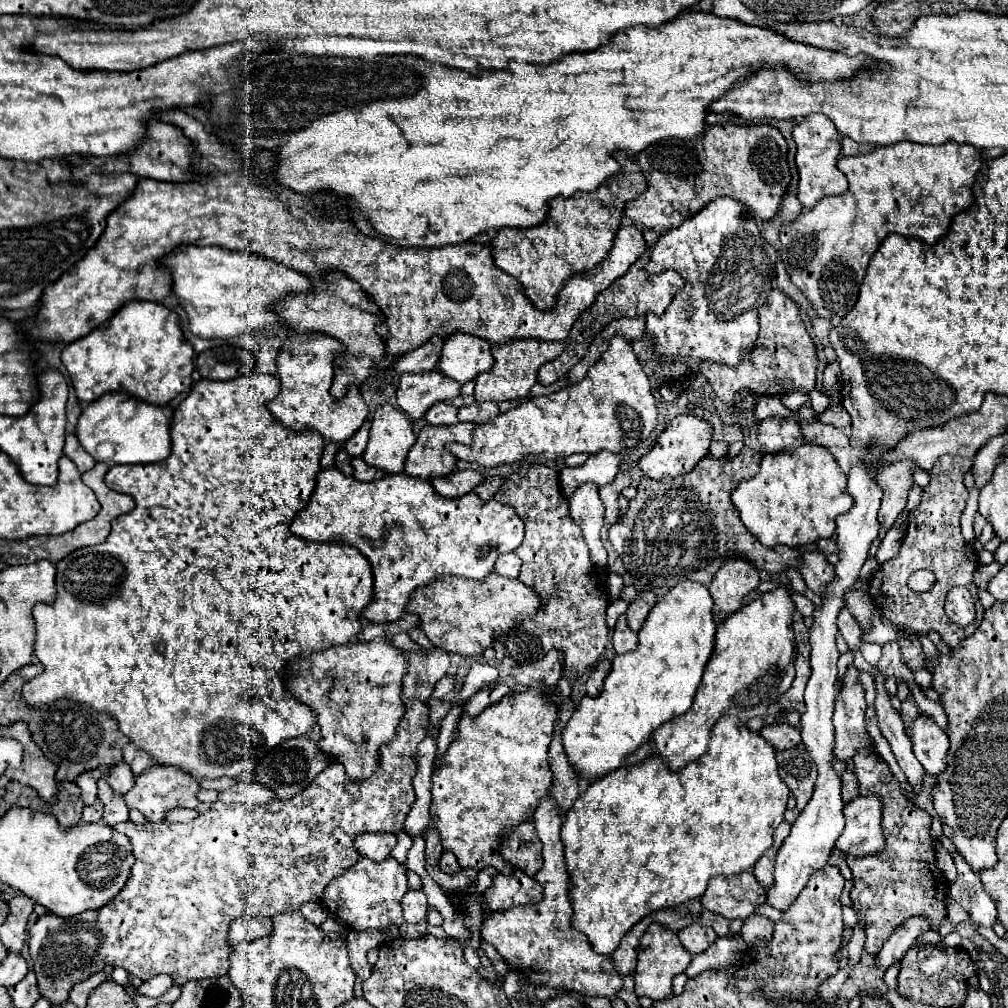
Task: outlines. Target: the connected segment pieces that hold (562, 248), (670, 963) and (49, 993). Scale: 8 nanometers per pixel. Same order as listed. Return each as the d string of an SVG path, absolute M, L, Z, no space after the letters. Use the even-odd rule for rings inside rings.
M621 150L613 154L621 164L621 172L607 178L595 192L575 192L573 196L557 196L549 202L547 220L533 228L503 228L493 238L495 264L517 278L525 296L539 310L553 310L565 282L581 272L599 266L613 248L615 234L629 200L635 200L647 190L645 174L637 162Z
M653 922L641 938L637 968L635 968L635 994L647 996L651 1000L665 1000L673 992L673 978L685 972L689 962L691 962L691 954L685 952L677 932L665 928L663 924Z
M405 700L405 714L399 720L399 728L397 728L397 736L393 738L391 744L383 746L379 752L379 768L365 780L353 782L345 776L343 764L339 760L333 760L321 774L317 774L317 778L313 780L313 784L309 784L309 788L305 788L301 794L297 794L291 800L273 800L267 806L259 806L259 808L245 808L243 804L225 804L225 802L215 802L211 804L211 810L205 814L199 814L195 820L185 822L185 824L175 824L175 822L157 822L157 824L135 824L131 820L121 822L115 826L117 832L123 832L125 836L129 836L131 844L133 844L133 854L135 854L135 866L131 870L131 878L125 884L125 888L103 908L95 910L95 912L85 912L81 916L73 916L73 918L61 918L55 914L43 914L35 920L35 924L29 930L29 954L33 960L33 972L37 976L37 986L43 998L47 998L51 1004L63 1004L69 998L71 988L81 982L87 980L91 974L101 972L105 966L123 966L129 974L141 978L141 980L149 980L157 974L169 974L173 976L175 984L183 986L189 980L201 980L201 978L215 978L215 976L225 976L229 970L229 956L233 952L227 932L229 932L229 924L233 918L241 916L241 914L253 914L253 916L275 916L281 912L297 912L301 904L305 902L319 902L327 884L331 880L335 880L337 876L341 876L343 872L347 872L347 868L351 868L357 860L359 860L359 852L353 848L353 840L359 834L365 832L391 832L391 834L399 834L403 830L403 822L405 816L411 808L411 804L415 802L415 792L413 792L413 776L417 774L417 744L425 738L425 726L427 726L427 704L421 700Z

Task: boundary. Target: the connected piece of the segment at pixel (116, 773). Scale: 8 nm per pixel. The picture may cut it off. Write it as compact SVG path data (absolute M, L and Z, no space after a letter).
M125 762L113 766L113 768L109 770L109 774L111 774L111 776L109 776L109 784L111 784L111 788L113 788L117 794L127 794L127 792L133 788L133 784L135 784L135 776L133 776L131 768L129 768Z

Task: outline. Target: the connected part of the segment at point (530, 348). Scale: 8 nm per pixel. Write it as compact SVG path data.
M517 340L509 346L491 346L495 364L491 370L483 372L475 380L475 400L477 402L503 402L503 400L523 400L529 396L531 388L537 384L537 370L541 364L555 360L565 350L563 342L541 342L541 340Z

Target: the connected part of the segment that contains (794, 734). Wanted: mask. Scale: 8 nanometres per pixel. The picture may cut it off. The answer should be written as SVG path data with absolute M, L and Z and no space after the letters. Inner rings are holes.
M771 724L761 728L761 736L765 736L767 742L771 742L777 750L795 748L801 742L801 732L795 726L789 724Z

